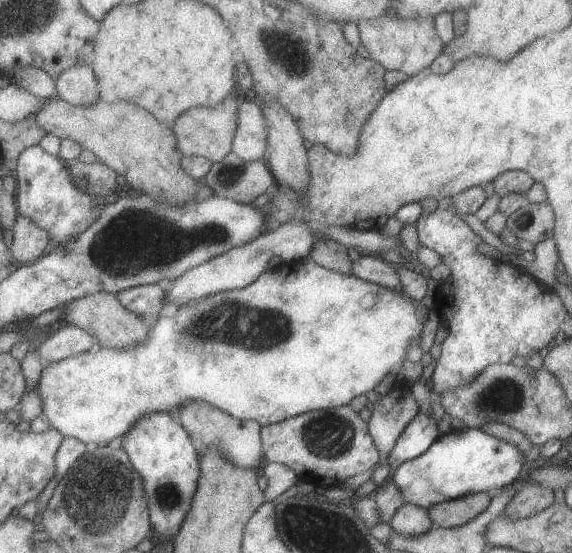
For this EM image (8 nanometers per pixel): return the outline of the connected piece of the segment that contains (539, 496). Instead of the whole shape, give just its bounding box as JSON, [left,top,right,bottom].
[504,482,553,520]

